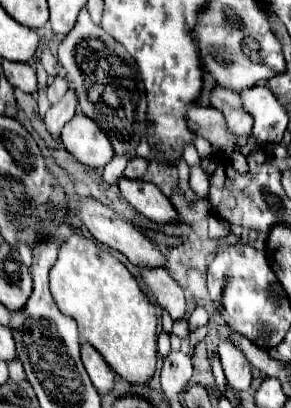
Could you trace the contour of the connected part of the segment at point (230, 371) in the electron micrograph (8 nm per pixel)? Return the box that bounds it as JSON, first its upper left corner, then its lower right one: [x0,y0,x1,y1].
[220,342,252,390]

